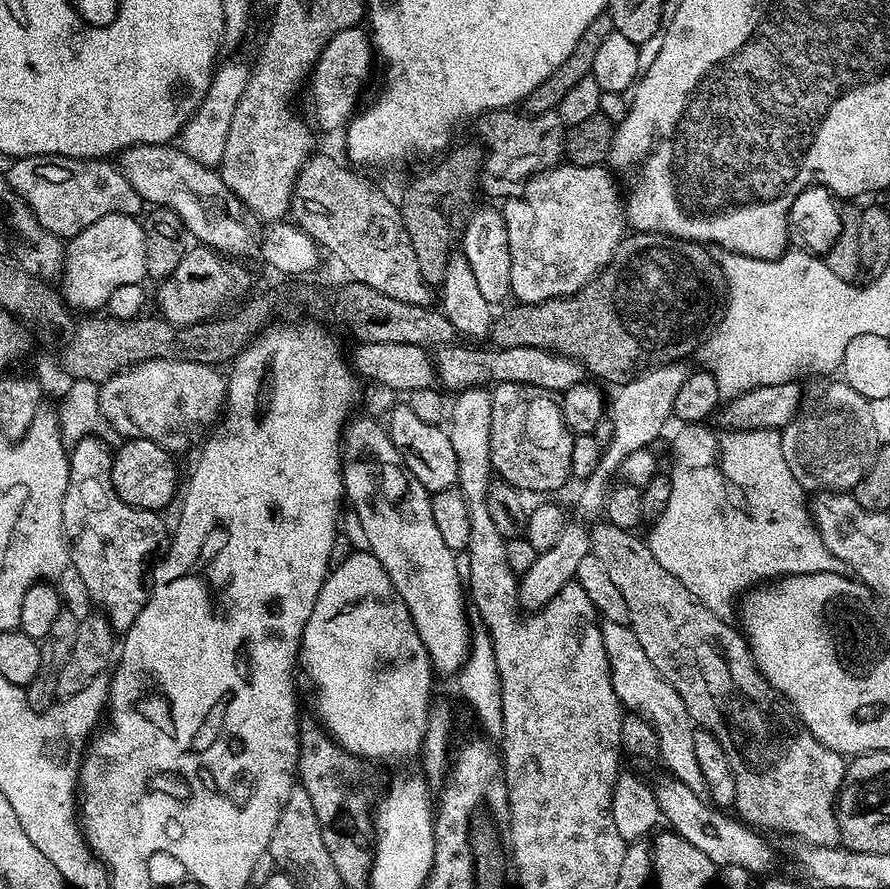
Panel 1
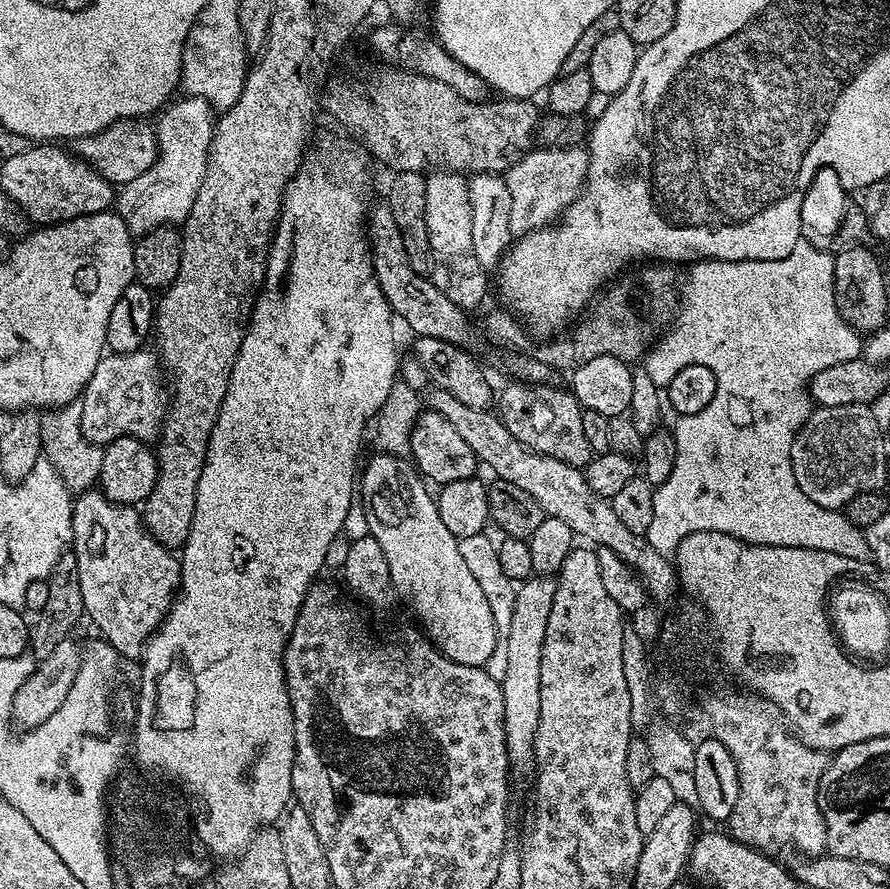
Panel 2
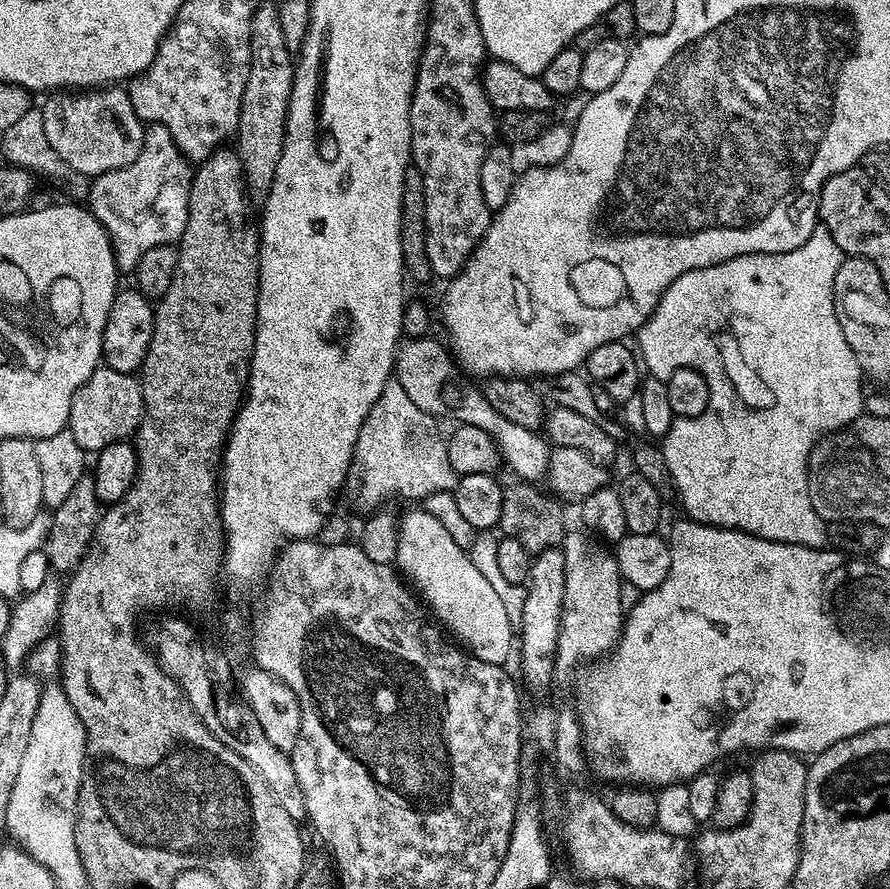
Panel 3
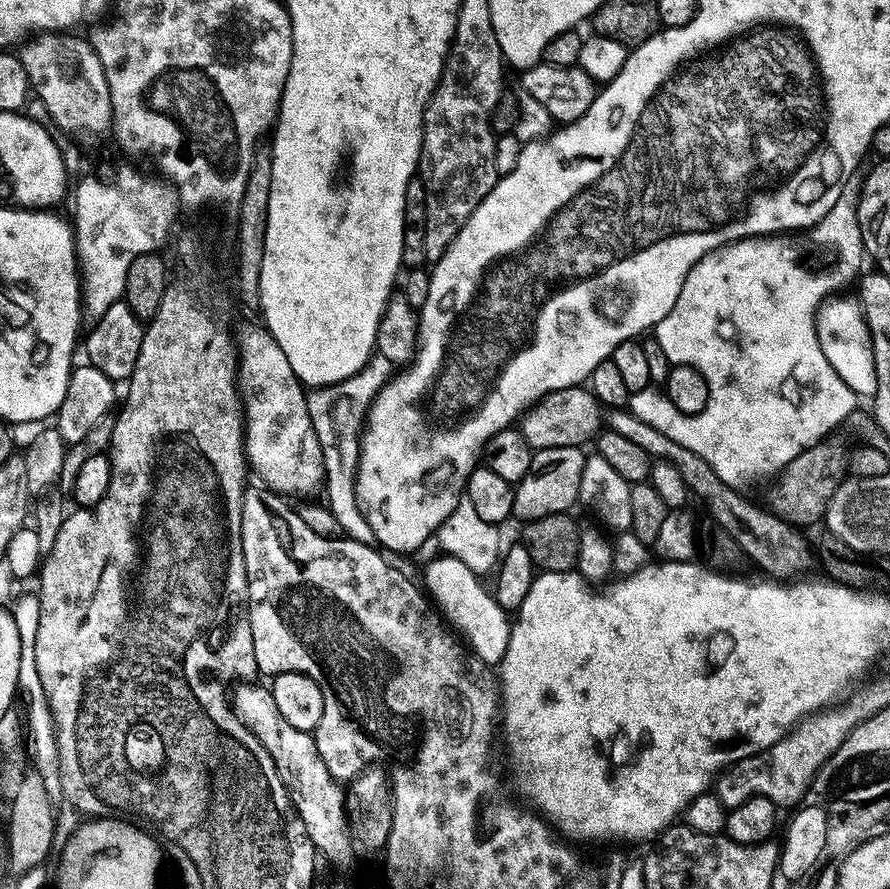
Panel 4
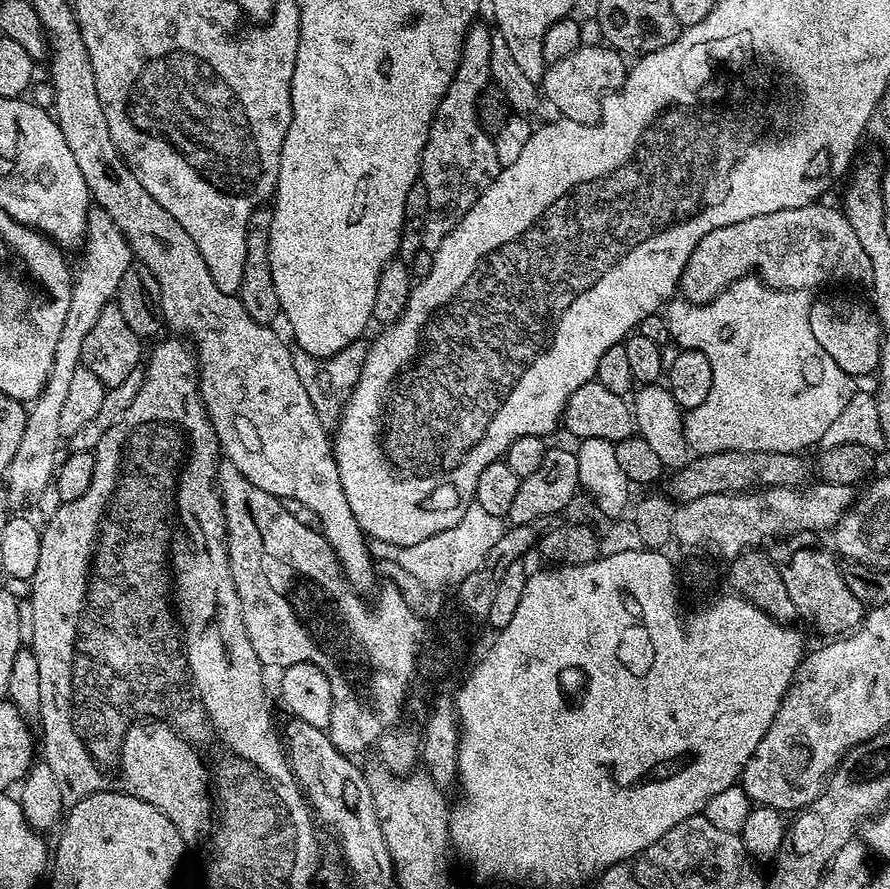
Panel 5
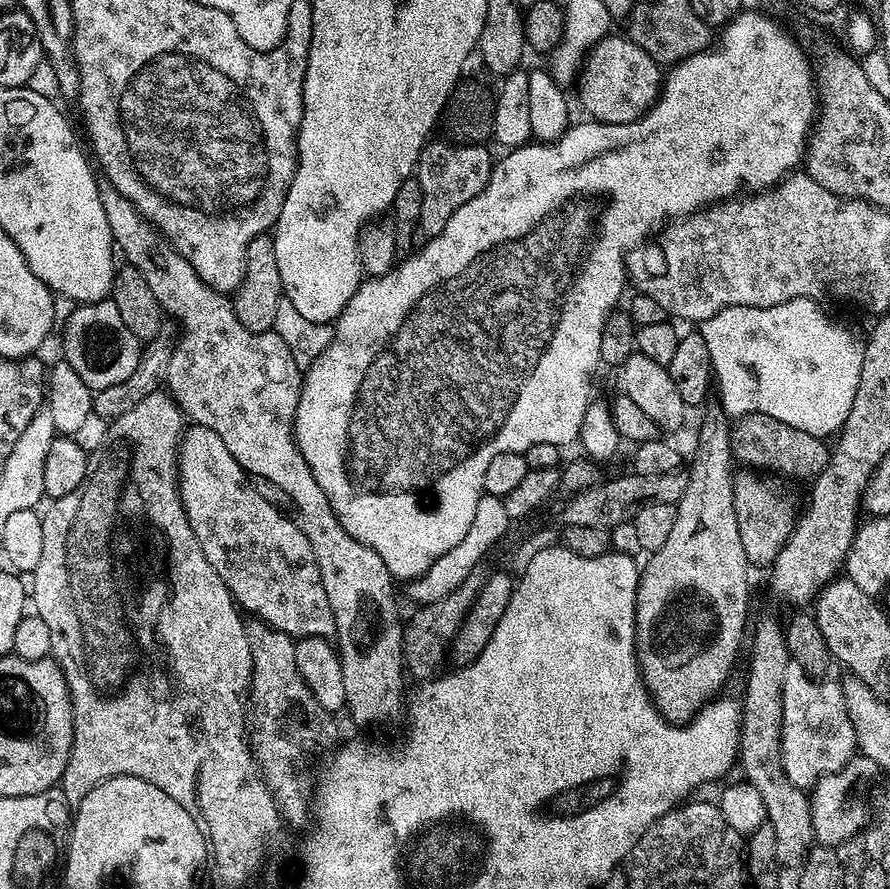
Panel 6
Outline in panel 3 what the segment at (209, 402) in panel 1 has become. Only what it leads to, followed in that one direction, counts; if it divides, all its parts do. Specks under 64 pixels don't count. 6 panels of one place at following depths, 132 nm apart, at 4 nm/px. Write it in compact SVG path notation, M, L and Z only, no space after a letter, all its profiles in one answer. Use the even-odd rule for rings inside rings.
M101 366L86 378L70 402L67 430L72 432L74 442L84 449L85 453L101 452L119 440L127 441L135 437L140 420L144 416L144 399L140 381L131 372L119 372L107 366Z

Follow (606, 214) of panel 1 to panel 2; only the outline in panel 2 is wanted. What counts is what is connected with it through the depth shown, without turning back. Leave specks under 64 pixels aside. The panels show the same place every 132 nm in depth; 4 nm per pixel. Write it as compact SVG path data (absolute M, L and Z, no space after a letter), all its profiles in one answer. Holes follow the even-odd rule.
M537 147L525 152L509 167L512 169L508 172L508 196L512 204L507 209L513 233L527 234L551 225L581 195L584 180L588 176L587 151L583 147L564 147Z

